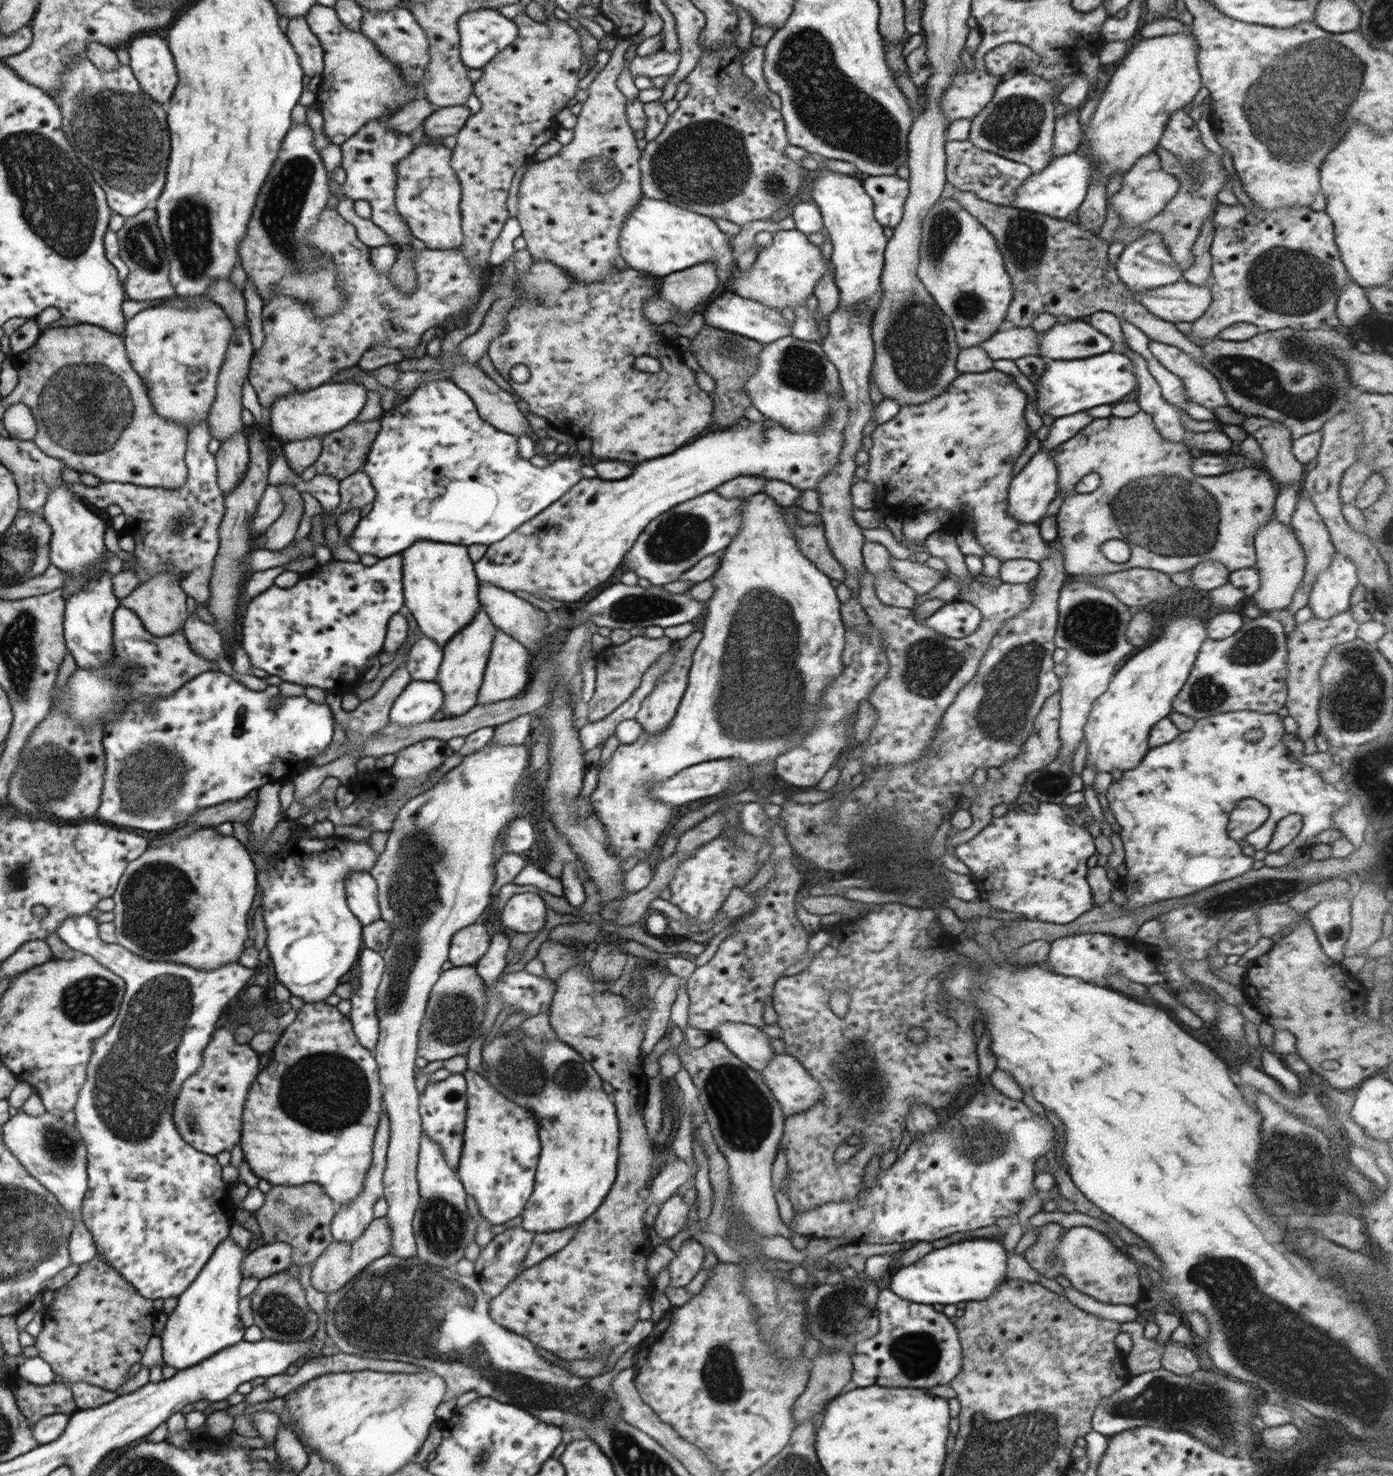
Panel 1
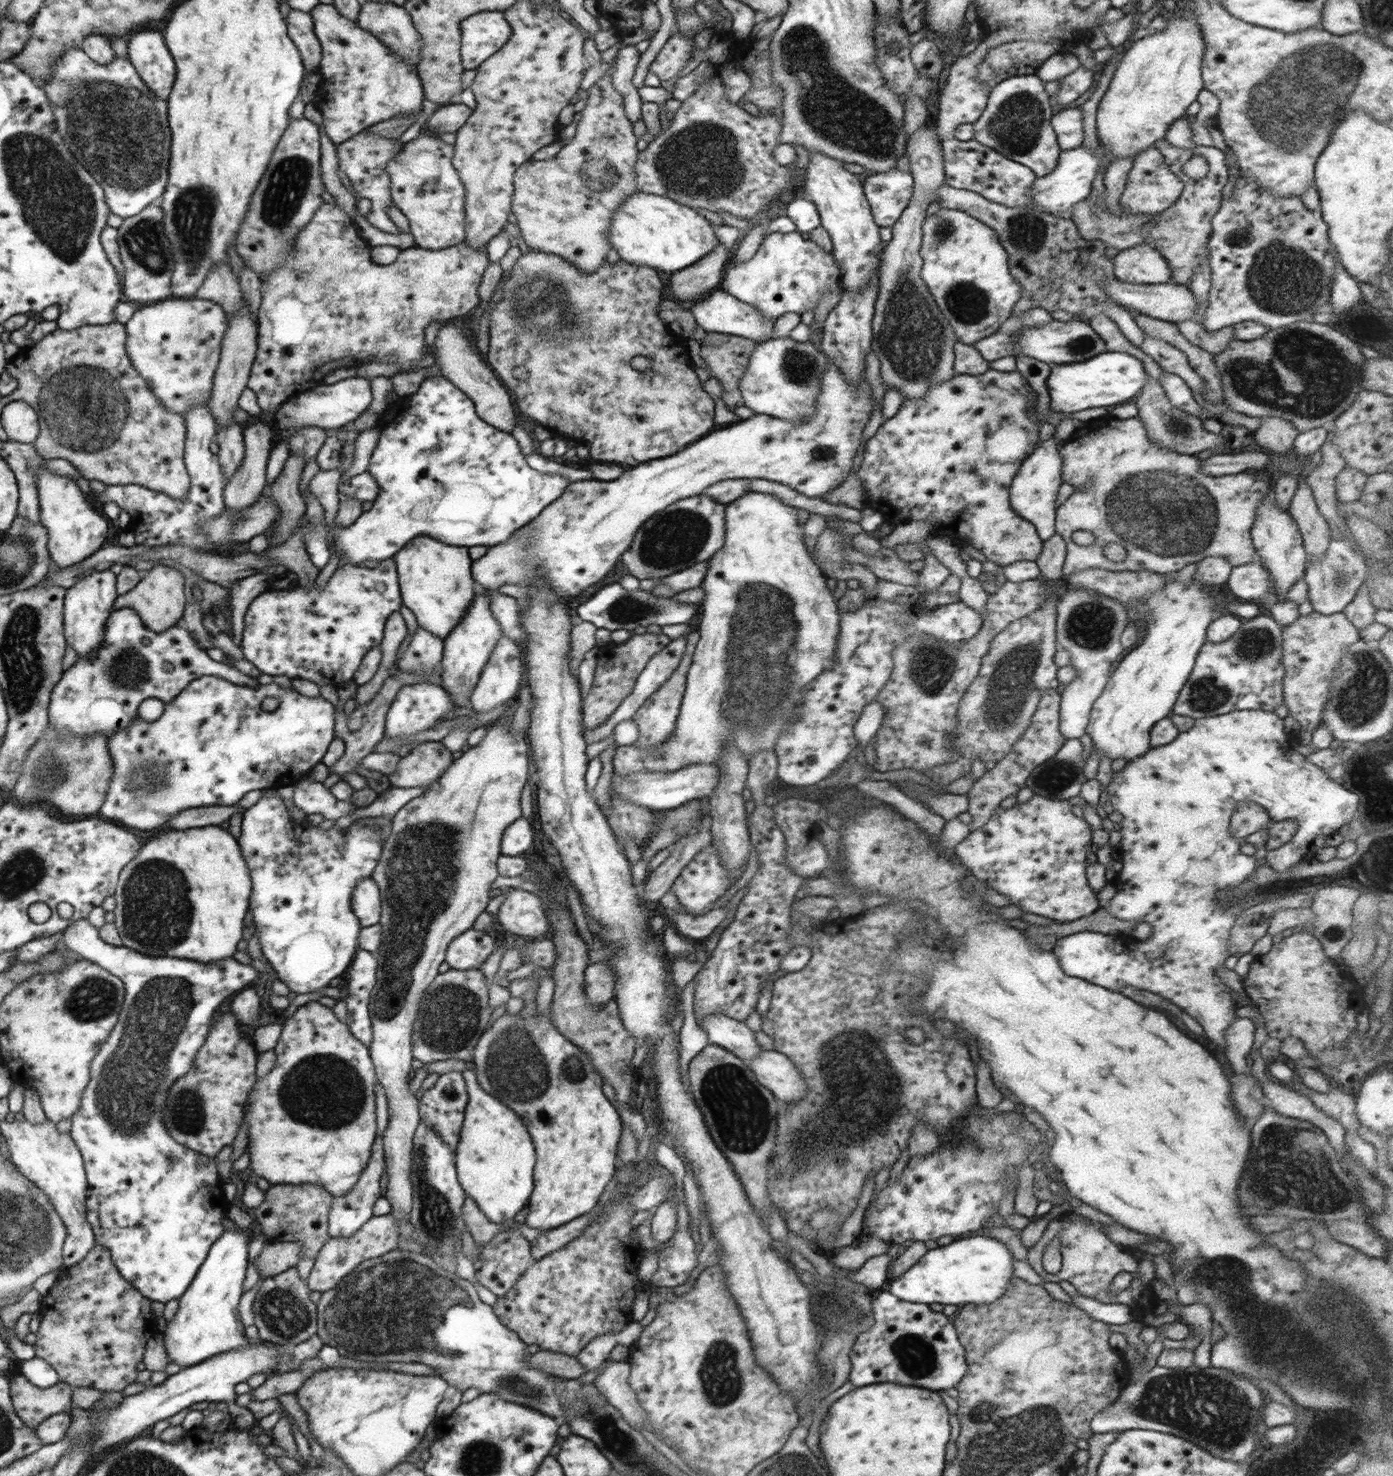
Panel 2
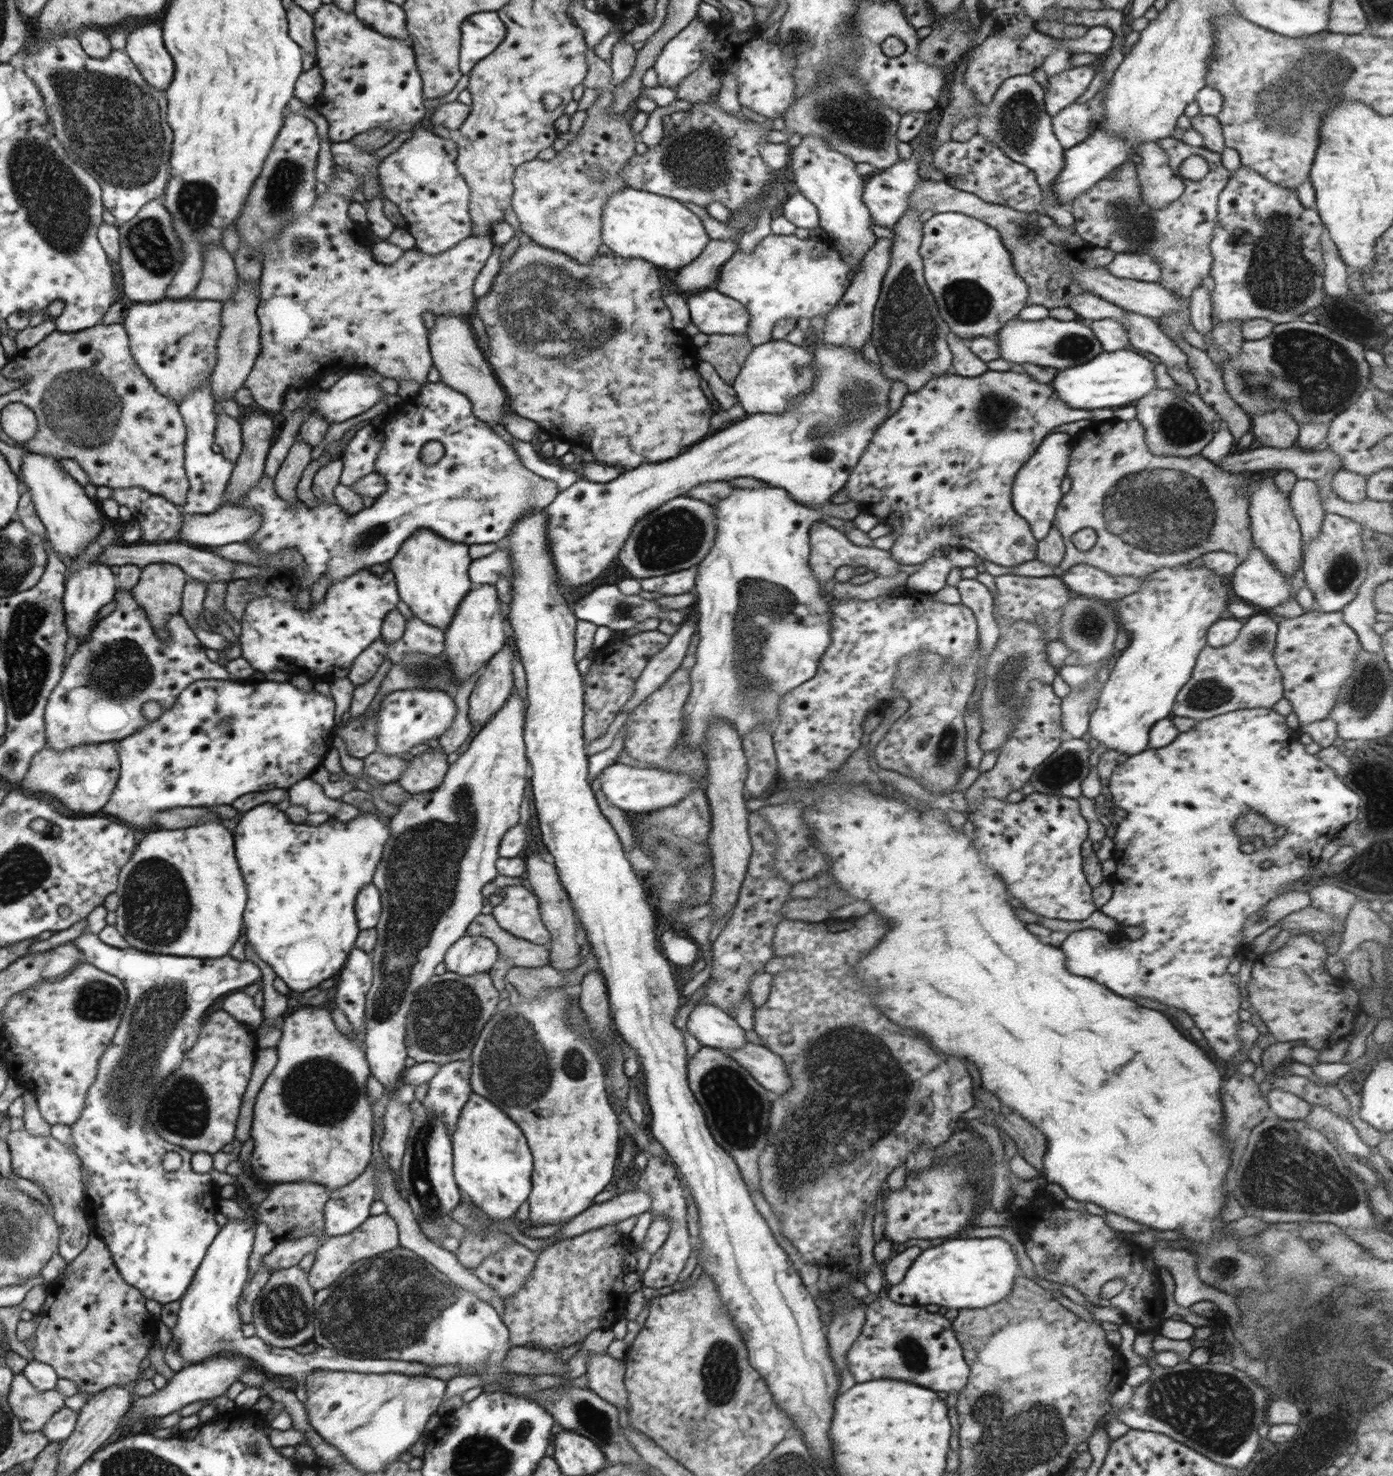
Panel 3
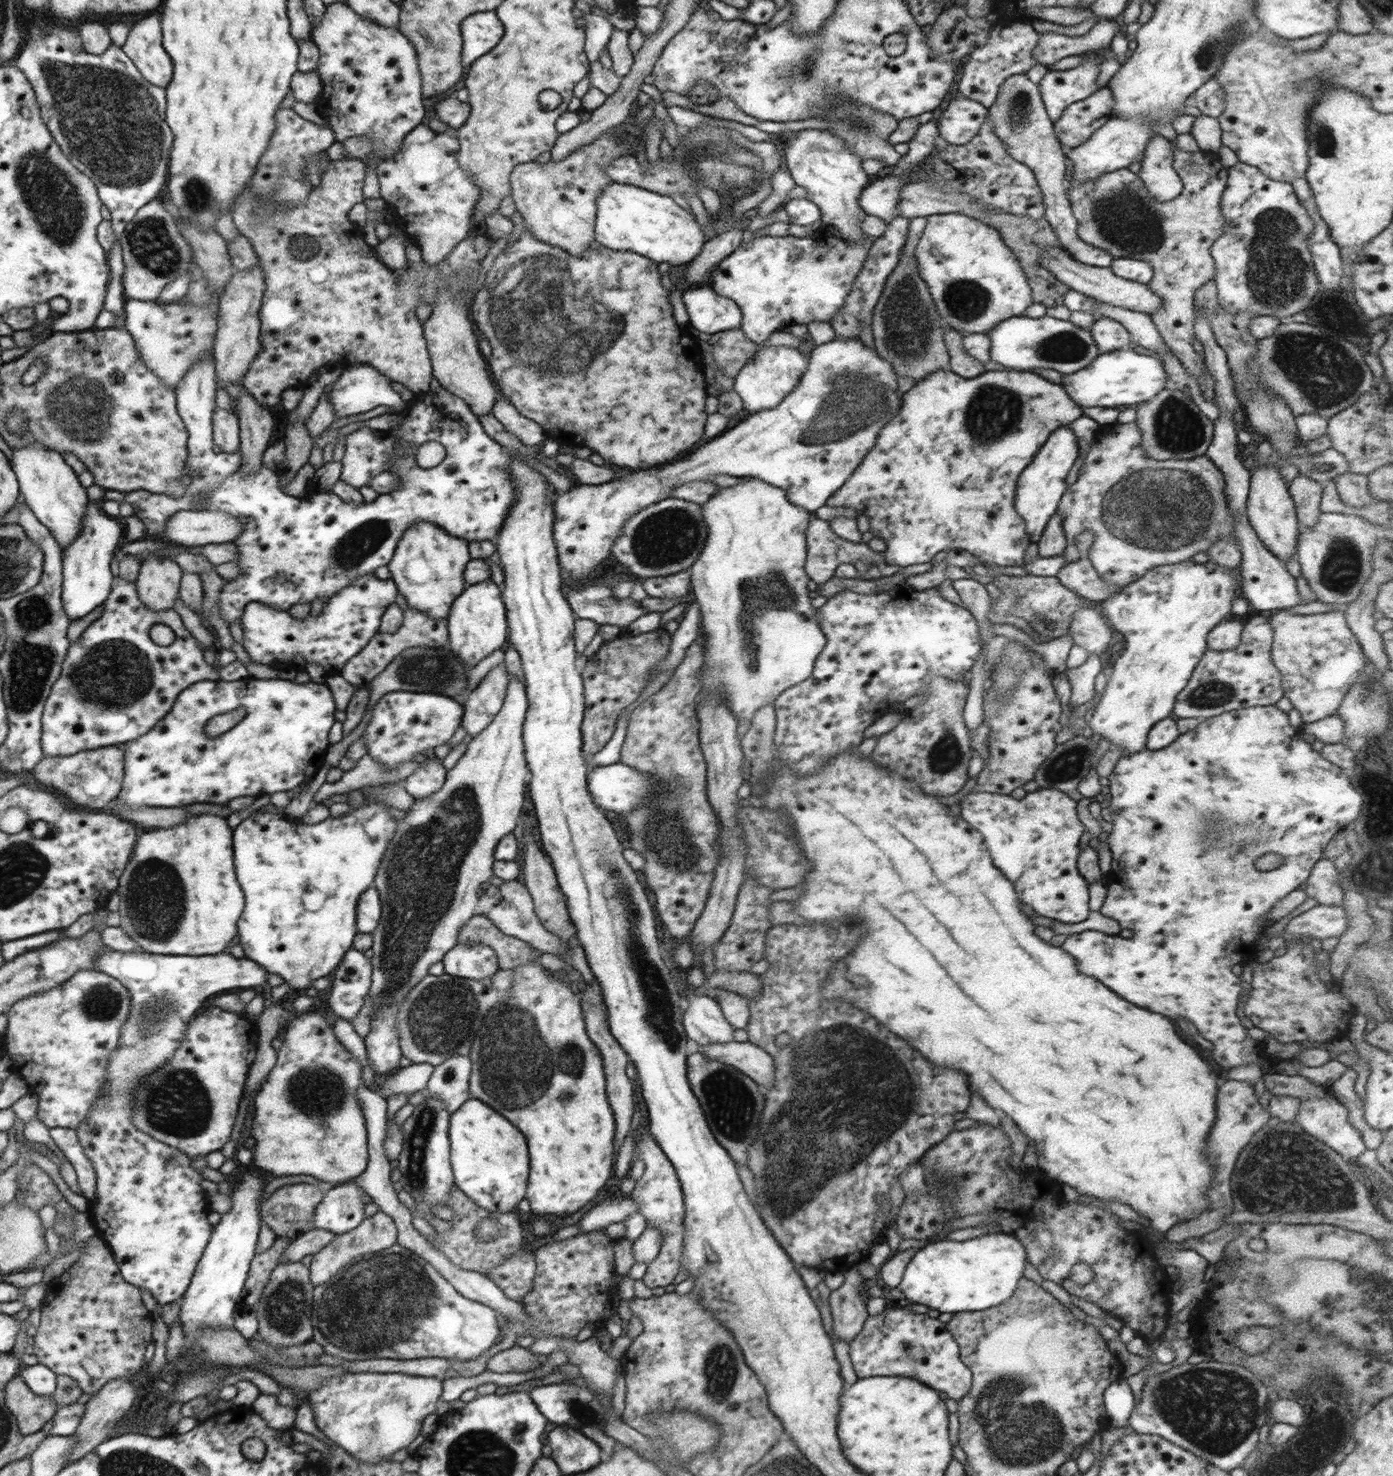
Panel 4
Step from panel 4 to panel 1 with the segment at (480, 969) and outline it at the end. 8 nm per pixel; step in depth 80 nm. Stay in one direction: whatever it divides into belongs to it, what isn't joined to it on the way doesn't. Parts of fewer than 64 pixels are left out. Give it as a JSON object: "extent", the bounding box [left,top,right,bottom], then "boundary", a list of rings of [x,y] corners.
{"extent":[449,921,491,967],"boundary":[[[481,921],[459,930],[449,946],[449,961],[454,967],[475,966],[486,954],[491,936]]]}

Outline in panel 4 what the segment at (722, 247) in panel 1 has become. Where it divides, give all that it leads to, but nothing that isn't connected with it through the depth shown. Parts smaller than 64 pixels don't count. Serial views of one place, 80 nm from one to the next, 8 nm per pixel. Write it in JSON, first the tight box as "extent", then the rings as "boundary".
{"extent":[595,183,707,264],"boundary":[[[614,183],[604,188],[596,200],[595,240],[613,251],[630,251],[655,263],[684,264],[696,259],[707,236],[690,210],[684,210],[672,198],[647,189]]]}

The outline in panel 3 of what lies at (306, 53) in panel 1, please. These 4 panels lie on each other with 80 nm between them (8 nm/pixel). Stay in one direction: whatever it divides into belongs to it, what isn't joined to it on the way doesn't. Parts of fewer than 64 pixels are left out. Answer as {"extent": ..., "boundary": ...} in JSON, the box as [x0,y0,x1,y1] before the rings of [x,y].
{"extent":[287,2,317,56],"boundary":[[[293,2],[287,10],[287,19],[290,38],[300,46],[304,53],[315,56],[317,44],[314,38],[313,15],[308,14]]]}

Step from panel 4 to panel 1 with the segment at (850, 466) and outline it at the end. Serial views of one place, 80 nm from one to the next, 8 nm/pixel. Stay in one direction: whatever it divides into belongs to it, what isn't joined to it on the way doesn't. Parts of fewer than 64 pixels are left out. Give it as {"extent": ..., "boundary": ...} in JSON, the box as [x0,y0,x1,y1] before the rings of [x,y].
{"extent":[473,388,851,604],"boundary":[[[842,388],[840,398],[830,401],[829,410],[829,417],[818,432],[794,434],[776,421],[766,418],[759,422],[747,421],[745,425],[736,425],[724,432],[708,434],[668,456],[648,460],[636,466],[631,475],[622,480],[582,478],[539,515],[521,524],[506,538],[489,544],[484,556],[473,564],[477,579],[510,592],[529,592],[556,604],[576,602],[614,574],[614,570],[620,566],[649,522],[677,504],[715,490],[723,482],[737,476],[763,476],[766,479],[787,482],[801,491],[817,490],[821,480],[839,464],[839,456],[844,448],[844,428],[851,412],[848,401],[843,397]]]}

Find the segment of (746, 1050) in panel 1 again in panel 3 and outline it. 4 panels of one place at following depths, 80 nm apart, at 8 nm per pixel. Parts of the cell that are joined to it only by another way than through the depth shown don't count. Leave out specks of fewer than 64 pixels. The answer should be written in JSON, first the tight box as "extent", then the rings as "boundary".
{"extent":[686,1003,746,1049],"boundary":[[[698,1003],[686,1022],[702,1047],[737,1049],[746,1043],[745,1030],[729,1013],[710,1003]]]}

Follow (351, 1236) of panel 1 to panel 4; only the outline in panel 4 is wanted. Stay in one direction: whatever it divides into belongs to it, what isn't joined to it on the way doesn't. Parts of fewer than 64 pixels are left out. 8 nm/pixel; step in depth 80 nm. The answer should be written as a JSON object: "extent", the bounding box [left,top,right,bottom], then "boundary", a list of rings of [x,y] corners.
{"extent":[313,1183,368,1235],"boundary":[[[354,1183],[332,1188],[316,1205],[313,1228],[329,1230],[335,1235],[350,1233],[364,1220],[368,1196]]]}

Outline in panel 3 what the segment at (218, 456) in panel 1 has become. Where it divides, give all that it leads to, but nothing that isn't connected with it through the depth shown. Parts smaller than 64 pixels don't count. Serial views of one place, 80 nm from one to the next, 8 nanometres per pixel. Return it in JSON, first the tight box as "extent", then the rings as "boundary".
{"extent":[215,412,243,464],"boundary":[[[225,412],[218,413],[215,424],[215,443],[220,446],[221,453],[236,464],[243,447],[240,419],[230,417]]]}

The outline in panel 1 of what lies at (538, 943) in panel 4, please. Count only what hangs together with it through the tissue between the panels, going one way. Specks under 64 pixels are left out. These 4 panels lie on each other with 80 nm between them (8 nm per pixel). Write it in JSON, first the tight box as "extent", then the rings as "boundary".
{"extent":[499,893,546,933],"boundary":[[[535,893],[514,894],[499,912],[500,925],[514,932],[539,933],[546,924],[546,903]]]}

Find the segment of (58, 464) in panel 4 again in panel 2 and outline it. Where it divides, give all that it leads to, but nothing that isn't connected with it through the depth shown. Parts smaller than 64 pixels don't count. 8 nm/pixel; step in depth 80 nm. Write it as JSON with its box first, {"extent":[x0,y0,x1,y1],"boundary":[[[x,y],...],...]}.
{"extent":[35,469,108,569],"boundary":[[[48,469],[35,472],[40,492],[40,523],[47,530],[47,549],[60,569],[72,567],[76,562],[86,560],[96,550],[102,548],[108,534],[108,520],[98,514],[92,502],[76,486],[76,481],[64,475],[59,475]]]}

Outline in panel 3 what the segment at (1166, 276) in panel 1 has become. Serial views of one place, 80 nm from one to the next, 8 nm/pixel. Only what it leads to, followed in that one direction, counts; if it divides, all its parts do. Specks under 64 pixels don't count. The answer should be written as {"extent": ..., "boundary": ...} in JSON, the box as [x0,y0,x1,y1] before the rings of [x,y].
{"extent":[1106,252,1161,283],"boundary":[[[1147,252],[1116,253],[1106,268],[1118,278],[1146,283],[1158,282],[1161,275],[1158,261]]]}

